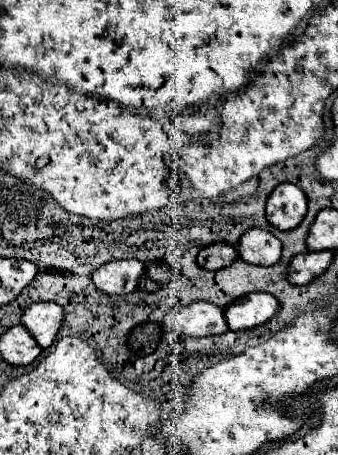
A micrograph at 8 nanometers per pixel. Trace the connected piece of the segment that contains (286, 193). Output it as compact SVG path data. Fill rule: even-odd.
M278 184L266 202L266 220L278 230L296 228L306 216L306 194L294 184Z

